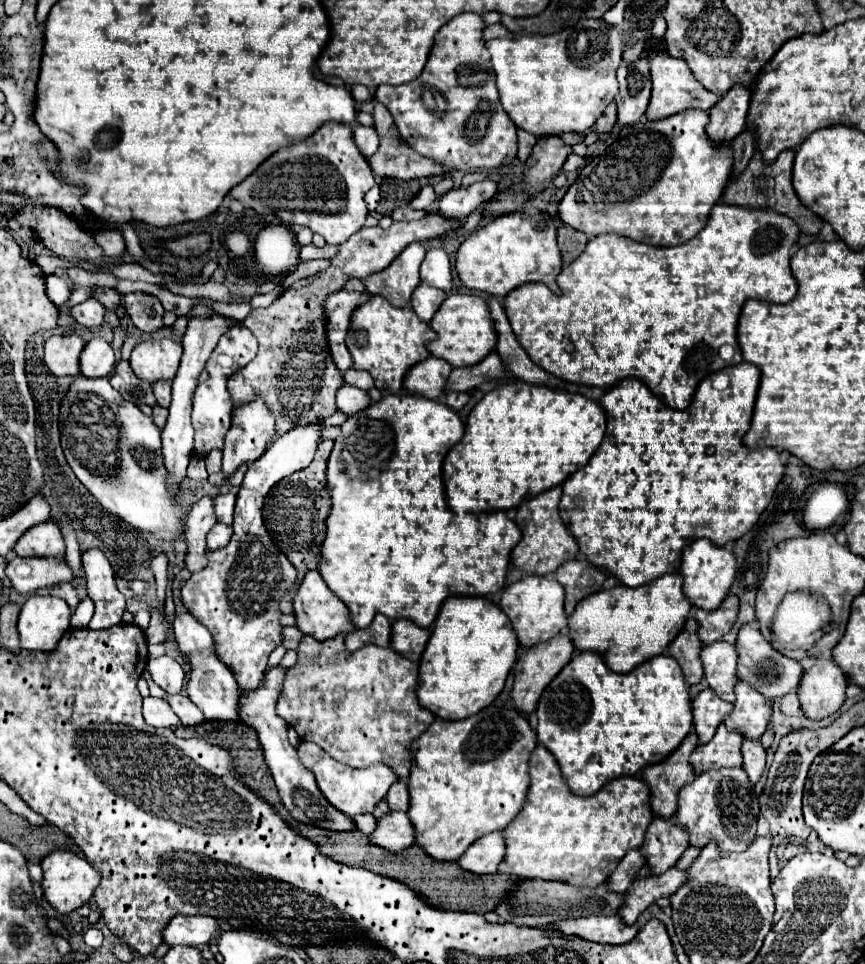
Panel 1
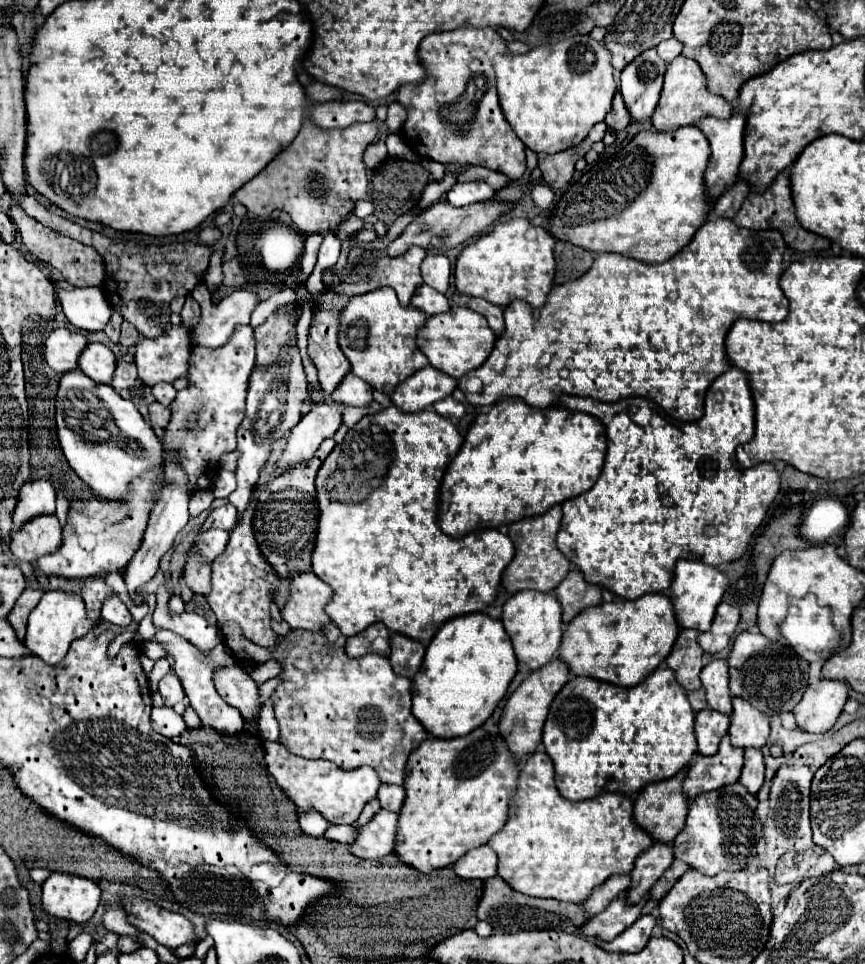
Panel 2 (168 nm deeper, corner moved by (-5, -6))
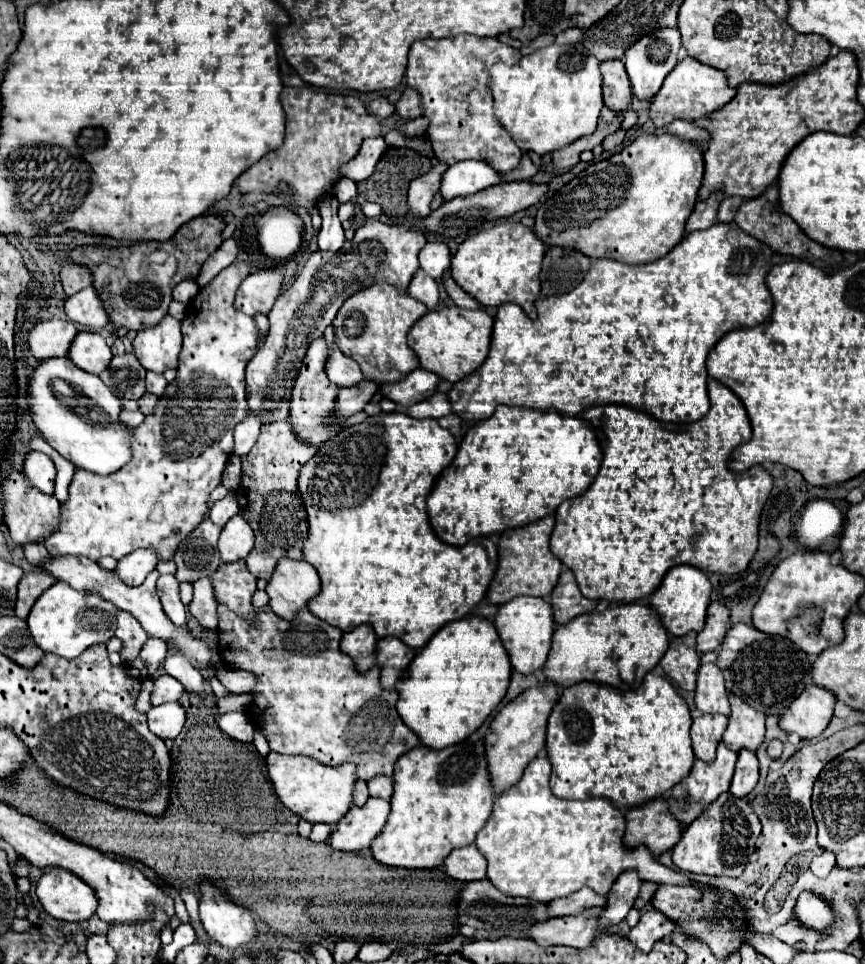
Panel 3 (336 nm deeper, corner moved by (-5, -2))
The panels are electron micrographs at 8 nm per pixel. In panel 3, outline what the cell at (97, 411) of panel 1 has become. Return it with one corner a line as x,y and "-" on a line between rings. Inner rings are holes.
60,356
38,362
28,382
28,406
32,420
44,440
76,468
84,468
96,474
110,474
130,460
130,430
124,428
118,420
122,400
110,394
110,388
98,376
76,368
70,358
-
56,378
72,386
72,398
58,398
54,394

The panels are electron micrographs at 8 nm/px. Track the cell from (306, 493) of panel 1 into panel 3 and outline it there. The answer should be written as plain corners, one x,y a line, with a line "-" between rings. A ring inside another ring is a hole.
280,420
262,426
256,444
246,456
242,456
242,482
234,494
238,498
242,518
252,526
256,536
256,546
246,558
246,566
256,578
268,580
276,562
284,556
302,560
302,544
308,536
308,520
296,488
296,478
298,470
304,466
304,462
308,462
310,456
314,456
316,450
316,446
298,442
290,430
290,424

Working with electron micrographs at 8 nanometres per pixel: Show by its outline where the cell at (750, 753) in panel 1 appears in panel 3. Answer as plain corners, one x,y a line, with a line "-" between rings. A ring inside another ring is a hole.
740,750
730,794
736,798
744,798
754,790
756,782
758,782
758,758
750,750

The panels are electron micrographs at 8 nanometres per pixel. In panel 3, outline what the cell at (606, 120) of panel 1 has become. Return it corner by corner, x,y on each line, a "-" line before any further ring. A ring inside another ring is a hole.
604,60
600,62
600,72
602,72
602,96
604,104
612,110
628,110
630,100
632,100
632,90
630,90
630,80
624,68
622,60

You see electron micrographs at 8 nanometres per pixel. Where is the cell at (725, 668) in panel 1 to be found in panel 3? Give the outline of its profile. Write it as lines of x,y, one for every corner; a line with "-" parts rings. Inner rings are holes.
702,664
698,670
698,678
696,678
698,686
696,686
696,696
694,696
694,704
702,714
724,714
730,716
730,704
728,704
728,696
726,696
726,686
724,686
724,678
722,672
718,670
716,664

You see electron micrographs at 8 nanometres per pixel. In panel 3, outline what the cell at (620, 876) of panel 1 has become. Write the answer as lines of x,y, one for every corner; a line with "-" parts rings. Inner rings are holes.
582,888
570,896
564,898
554,898
552,902
546,904
548,908
548,918
558,918
558,916
572,916
572,914
580,914
588,908
594,906
604,906
606,904
606,896
598,896
594,894
590,888

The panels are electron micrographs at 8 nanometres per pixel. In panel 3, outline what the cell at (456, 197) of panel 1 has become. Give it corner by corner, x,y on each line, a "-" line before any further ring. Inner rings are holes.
462,160
448,166
448,170
442,174
440,194
448,202
456,196
468,196
496,186
500,180
500,174
492,166
486,166
486,162

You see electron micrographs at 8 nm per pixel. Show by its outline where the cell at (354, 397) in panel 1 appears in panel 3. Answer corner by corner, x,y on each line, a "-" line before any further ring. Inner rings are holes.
332,350
330,356
326,358
326,376
330,382
338,386
354,386
358,384
364,376
360,366
340,350

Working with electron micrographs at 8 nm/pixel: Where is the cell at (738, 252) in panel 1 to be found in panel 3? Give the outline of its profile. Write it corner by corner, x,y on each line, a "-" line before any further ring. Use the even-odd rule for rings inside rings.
716,222
714,226
706,228
706,230
696,230
690,232
674,250
670,250
664,258
650,262
650,264
642,264
642,266
630,266
630,264
622,264
610,258
602,258
602,260
592,260
592,266
588,270
588,274
584,276
584,280
578,284
578,288
574,288
568,294
560,294
554,298
540,298
538,300
538,318
530,320
522,308
518,304
502,304
494,316
494,330
492,330
492,346
490,346
490,354
486,358
486,362
472,374
468,374
466,378
462,378
460,382
456,382
452,386
452,390
448,392
448,400
452,404
452,412
466,422
468,426
474,426
486,418
490,418
496,410
496,406
506,404
506,406
518,406
518,408
530,408
530,410
558,410
562,414
568,416
578,416
584,410
592,408
592,406
606,406
606,404
620,404
620,406
632,406
638,408
646,414
650,414
652,418
660,420
660,422
674,422
674,424
690,424
696,422
698,418
702,418
708,408
710,408
710,400
708,400
708,390
706,390
706,356
708,352
714,348
714,344
728,332
736,330
736,328
752,328
762,324
770,312
772,312
772,296
764,284
766,272
768,272
768,262
770,262
770,254
772,250
758,242
754,236
738,230
738,226
734,222
730,224
722,224

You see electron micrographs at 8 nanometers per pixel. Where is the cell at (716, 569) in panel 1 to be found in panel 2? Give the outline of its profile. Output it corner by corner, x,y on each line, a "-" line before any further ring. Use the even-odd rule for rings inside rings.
678,560
676,562
676,572
674,572
674,582
670,586
670,598
674,602
676,618
682,628
696,628
700,632
710,630
714,614
718,604
722,602
722,596
728,588
728,576
720,572
716,566
710,566
702,560

